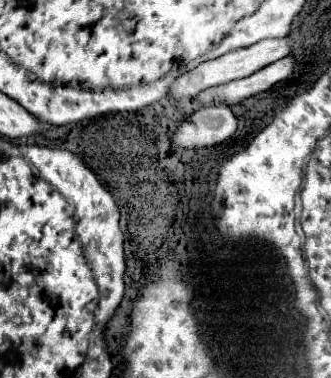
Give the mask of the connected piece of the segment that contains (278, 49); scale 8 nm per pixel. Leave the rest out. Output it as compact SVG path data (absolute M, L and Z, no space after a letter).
M269 38L269 40L263 40L263 42L257 42L255 46L249 46L247 50L233 50L231 54L225 54L221 58L215 58L211 62L203 62L199 64L195 70L183 74L181 78L177 78L169 90L169 94L175 98L175 96L197 96L199 92L203 92L205 88L211 88L211 86L219 86L219 84L227 84L231 80L237 80L237 78L245 78L245 76L251 76L255 74L257 70L273 64L275 60L281 60L285 56L289 56L293 52L293 46L291 46L291 40L289 38Z

